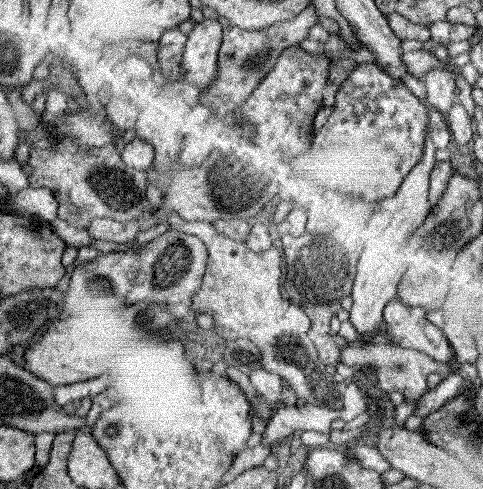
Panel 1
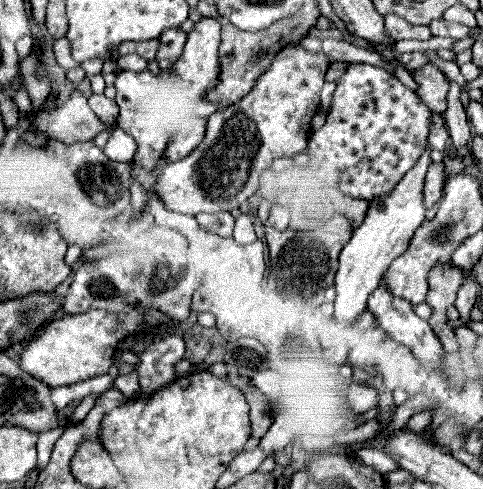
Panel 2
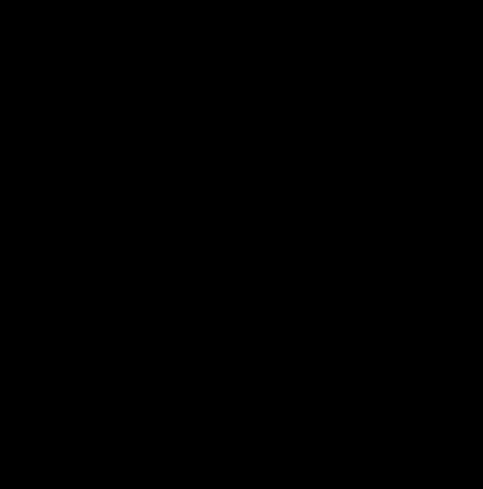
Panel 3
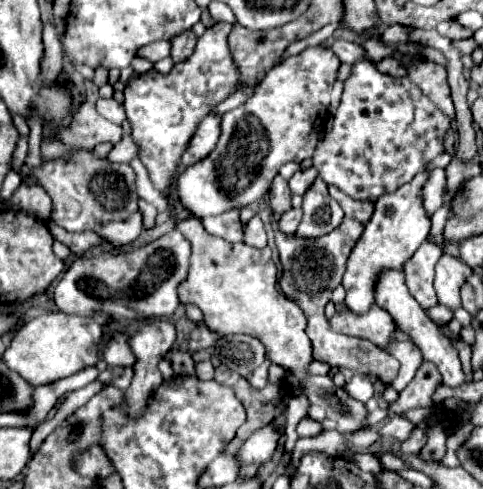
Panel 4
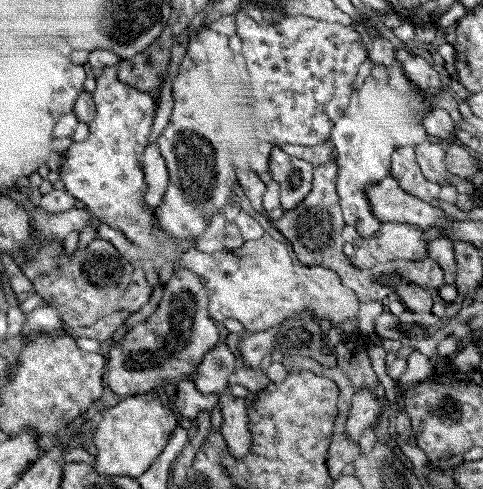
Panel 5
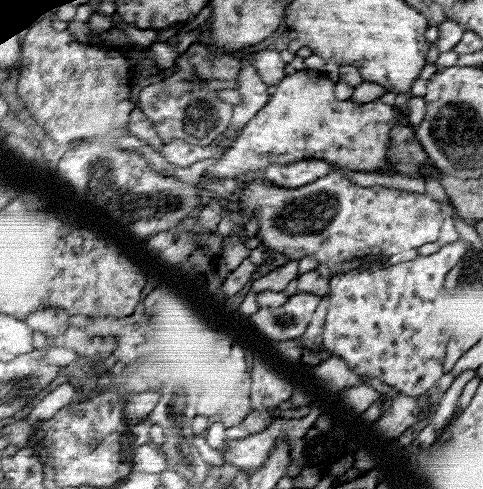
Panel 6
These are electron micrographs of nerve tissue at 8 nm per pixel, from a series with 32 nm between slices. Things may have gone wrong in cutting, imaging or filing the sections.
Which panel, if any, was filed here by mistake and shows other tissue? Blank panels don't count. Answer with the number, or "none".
none

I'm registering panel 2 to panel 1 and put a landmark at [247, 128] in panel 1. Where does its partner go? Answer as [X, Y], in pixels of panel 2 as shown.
[247, 125]

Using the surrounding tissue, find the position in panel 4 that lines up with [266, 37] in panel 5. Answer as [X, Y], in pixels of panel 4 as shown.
[373, 82]

